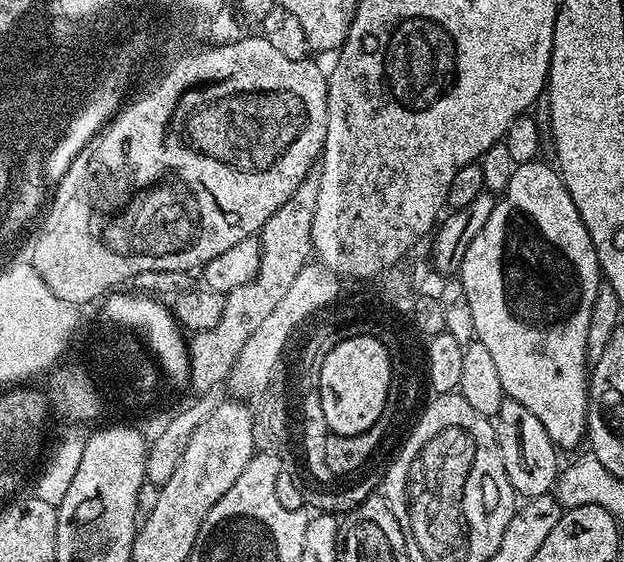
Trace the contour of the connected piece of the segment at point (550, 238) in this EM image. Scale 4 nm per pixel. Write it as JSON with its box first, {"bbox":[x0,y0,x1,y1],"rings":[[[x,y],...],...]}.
{"bbox":[457,159,601,450],"rings":[[[543,159],[516,165],[509,187],[505,187],[493,207],[493,215],[489,215],[489,223],[469,243],[457,279],[465,287],[465,299],[469,299],[469,308],[473,310],[475,336],[490,352],[501,375],[504,394],[533,411],[560,450],[582,446],[587,435],[586,339],[601,270],[593,239],[589,239],[589,231],[558,168],[550,169]]]}

